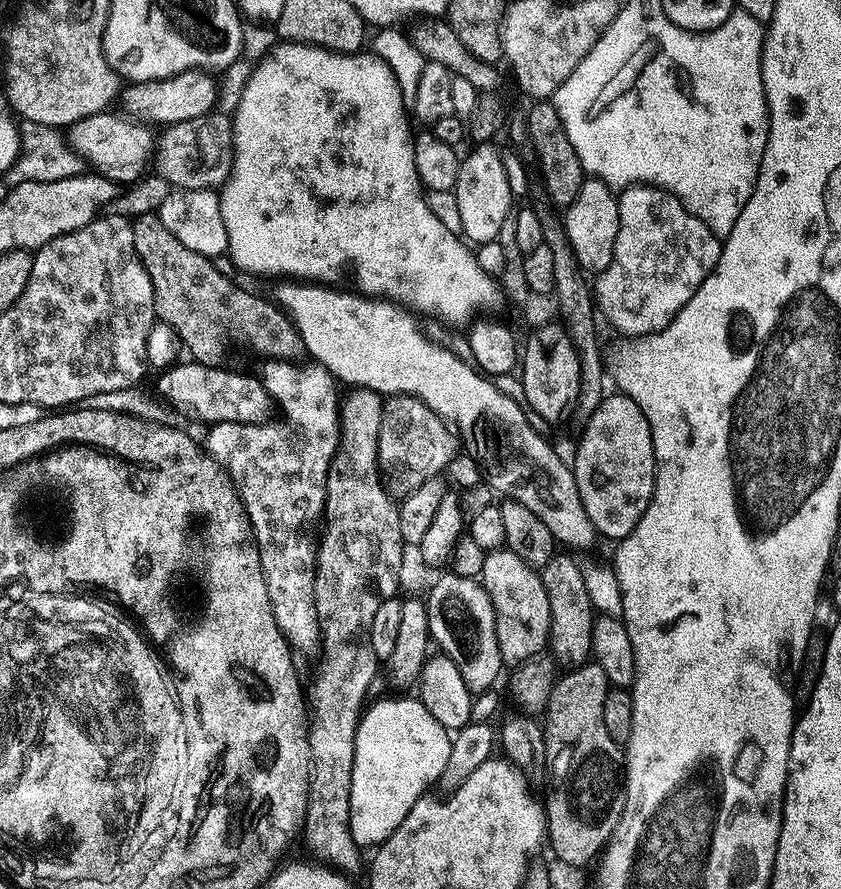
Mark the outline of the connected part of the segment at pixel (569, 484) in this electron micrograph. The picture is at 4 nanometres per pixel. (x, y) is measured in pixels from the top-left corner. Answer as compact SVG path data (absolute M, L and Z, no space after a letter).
M319 282L277 284L280 285L276 288L276 296L274 295L275 303L292 321L302 338L305 353L315 363L322 365L331 376L336 377L341 385L352 384L348 386L353 389L368 388L384 398L402 395L421 400L434 415L454 426L463 447L465 444L468 447L465 449L474 453L476 462L482 469L483 479L493 493L522 502L526 510L534 510L534 514L542 518L546 530L550 530L550 534L556 539L557 545L588 548L598 540L594 522L590 522L586 506L582 506L571 467L544 441L545 437L536 432L530 422L526 422L524 408L514 402L514 398L502 394L496 383L477 371L463 355L455 356L450 349L435 344L420 329L419 322L415 320L417 317L409 309L387 298L366 296L356 290L339 292L339 287L325 286Z

